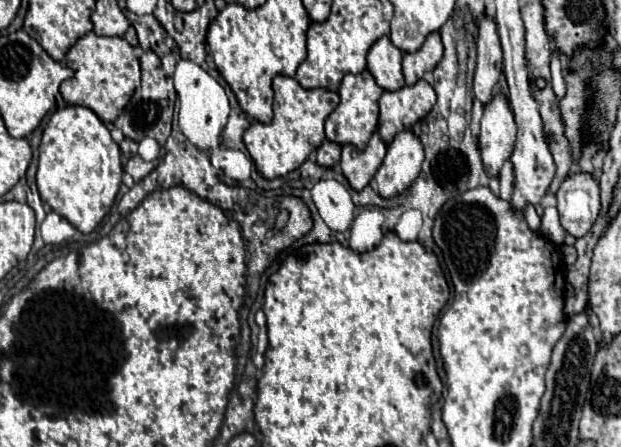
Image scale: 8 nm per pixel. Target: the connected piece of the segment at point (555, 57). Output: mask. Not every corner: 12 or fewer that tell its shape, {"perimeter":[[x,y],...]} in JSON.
{"perimeter":[[551,50],[551,86],[555,96],[565,98],[563,62]]}

